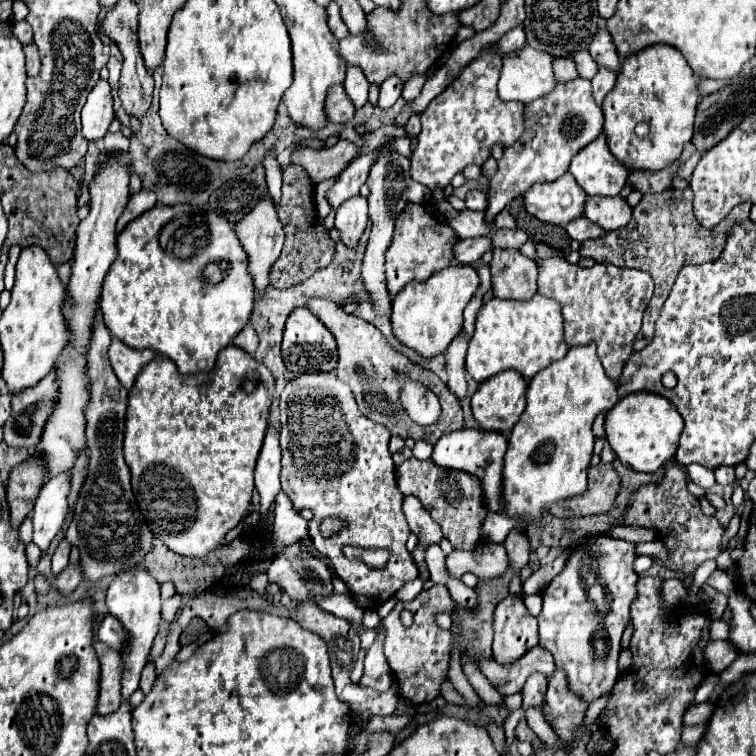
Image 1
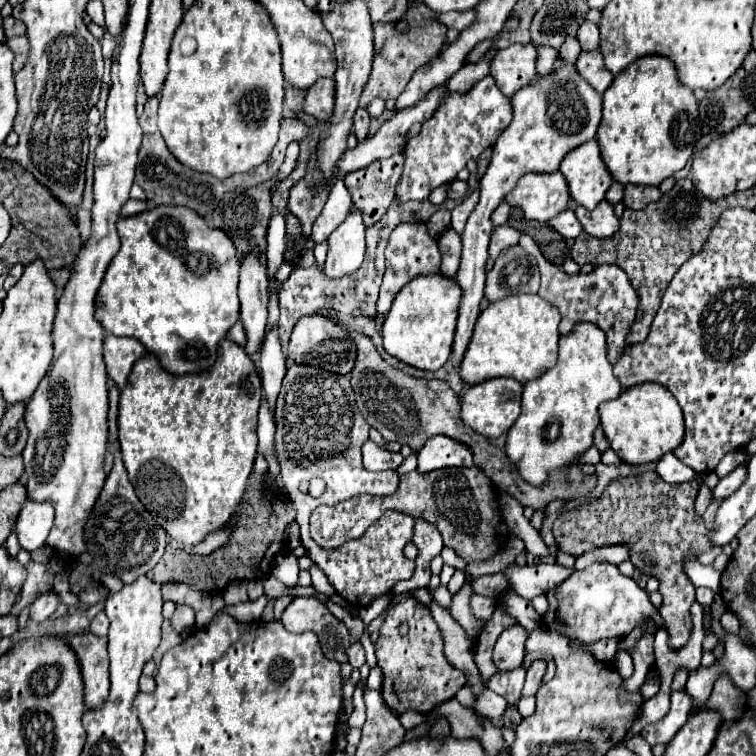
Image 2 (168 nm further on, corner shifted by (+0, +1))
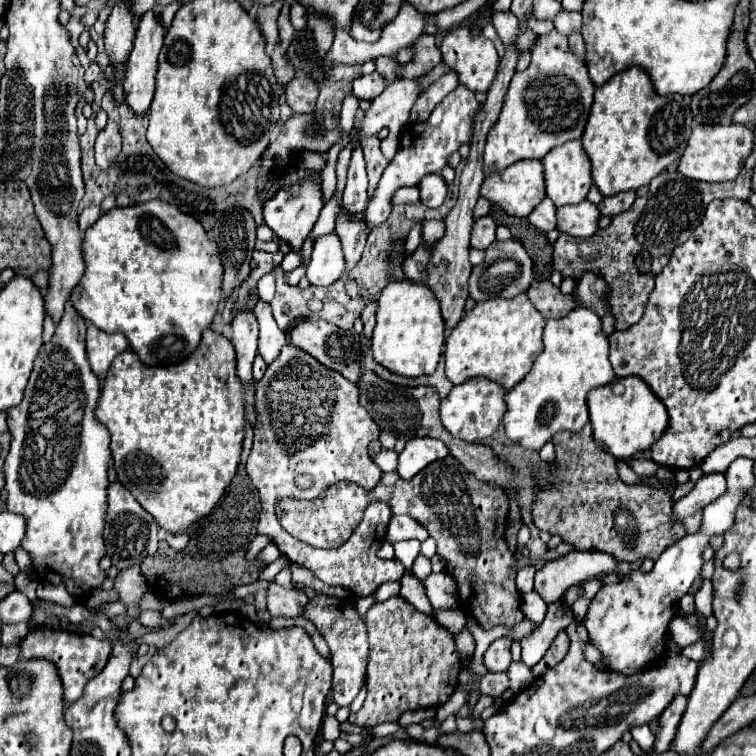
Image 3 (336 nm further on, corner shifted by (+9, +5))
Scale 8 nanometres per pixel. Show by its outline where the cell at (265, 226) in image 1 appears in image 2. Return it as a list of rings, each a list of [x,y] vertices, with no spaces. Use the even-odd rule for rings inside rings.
[[[248,253],[240,269],[240,321],[246,331],[246,353],[258,353],[268,323],[268,277],[258,253]]]

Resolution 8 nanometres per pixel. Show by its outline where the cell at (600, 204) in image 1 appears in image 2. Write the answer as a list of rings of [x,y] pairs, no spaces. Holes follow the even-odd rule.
[[[602,201],[594,211],[588,211],[582,205],[578,205],[574,213],[576,213],[584,233],[598,237],[598,239],[612,237],[612,233],[616,233],[616,229],[620,227],[618,217],[614,215],[614,207],[608,201]]]

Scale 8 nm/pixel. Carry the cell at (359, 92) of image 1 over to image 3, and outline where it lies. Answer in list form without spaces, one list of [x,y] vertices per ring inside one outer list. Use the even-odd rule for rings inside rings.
[[[355,135],[351,139],[353,147],[353,157],[349,163],[349,173],[347,173],[347,185],[343,191],[343,205],[351,213],[361,213],[363,207],[367,205],[367,173],[365,173],[365,157],[361,149],[361,141]]]

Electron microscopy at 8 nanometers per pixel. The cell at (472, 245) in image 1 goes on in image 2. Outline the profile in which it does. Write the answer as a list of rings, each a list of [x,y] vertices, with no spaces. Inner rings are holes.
[[[448,229],[438,239],[438,249],[440,249],[440,255],[442,255],[440,275],[454,277],[454,273],[458,271],[458,263],[460,263],[460,245],[462,245],[462,237],[452,229]]]

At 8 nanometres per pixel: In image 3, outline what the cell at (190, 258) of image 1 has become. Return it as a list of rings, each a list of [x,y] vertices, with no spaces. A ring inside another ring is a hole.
[[[163,201],[115,207],[87,229],[83,253],[85,275],[73,289],[71,301],[85,321],[107,333],[123,333],[145,365],[175,365],[199,347],[203,329],[209,329],[213,317],[219,313],[223,299],[223,263],[217,245],[195,217]]]

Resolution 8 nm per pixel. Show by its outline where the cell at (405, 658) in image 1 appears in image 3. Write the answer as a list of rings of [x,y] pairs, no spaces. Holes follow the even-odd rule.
[[[391,597],[391,599],[387,599],[387,601],[383,601],[383,603],[375,603],[369,611],[367,611],[367,641],[369,641],[369,645],[371,645],[371,649],[369,649],[369,667],[367,667],[367,699],[365,699],[365,703],[363,703],[363,707],[357,711],[357,713],[353,713],[351,717],[349,717],[349,721],[353,723],[353,725],[359,725],[359,727],[375,727],[375,725],[379,725],[379,723],[387,723],[387,721],[399,721],[399,717],[405,713],[405,711],[411,711],[411,709],[421,709],[421,707],[439,707],[439,705],[443,705],[451,695],[453,695],[453,691],[457,689],[457,675],[459,675],[459,669],[461,669],[461,663],[459,663],[459,655],[457,655],[457,651],[455,651],[455,643],[453,643],[453,637],[451,637],[451,633],[445,629],[445,627],[441,627],[433,617],[429,617],[429,615],[425,615],[425,613],[419,613],[409,601],[405,601],[403,597]]]

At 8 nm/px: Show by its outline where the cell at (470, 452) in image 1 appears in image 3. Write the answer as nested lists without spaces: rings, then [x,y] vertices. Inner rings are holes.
[[[417,437],[417,439],[409,439],[405,449],[399,453],[399,465],[397,465],[397,473],[403,479],[411,479],[413,475],[417,475],[423,467],[427,467],[429,463],[447,457],[447,447],[433,437]]]

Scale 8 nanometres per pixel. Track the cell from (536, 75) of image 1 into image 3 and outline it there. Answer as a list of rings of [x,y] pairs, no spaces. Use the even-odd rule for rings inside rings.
[[[455,27],[443,39],[441,53],[443,63],[459,73],[461,85],[487,93],[499,69],[499,55],[489,39],[471,37],[469,27]]]

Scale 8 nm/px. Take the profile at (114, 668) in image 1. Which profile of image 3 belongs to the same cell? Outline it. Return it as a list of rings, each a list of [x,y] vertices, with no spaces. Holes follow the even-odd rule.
[[[37,627],[37,629],[29,631],[27,637],[21,641],[21,659],[45,657],[45,659],[49,659],[57,665],[61,681],[63,681],[63,689],[65,689],[63,697],[67,699],[67,703],[73,703],[83,695],[87,681],[91,681],[91,677],[101,673],[101,669],[105,667],[105,663],[109,659],[109,653],[111,653],[109,641],[101,641],[101,639],[91,637],[91,635],[69,633],[69,631],[63,631],[63,629]]]

